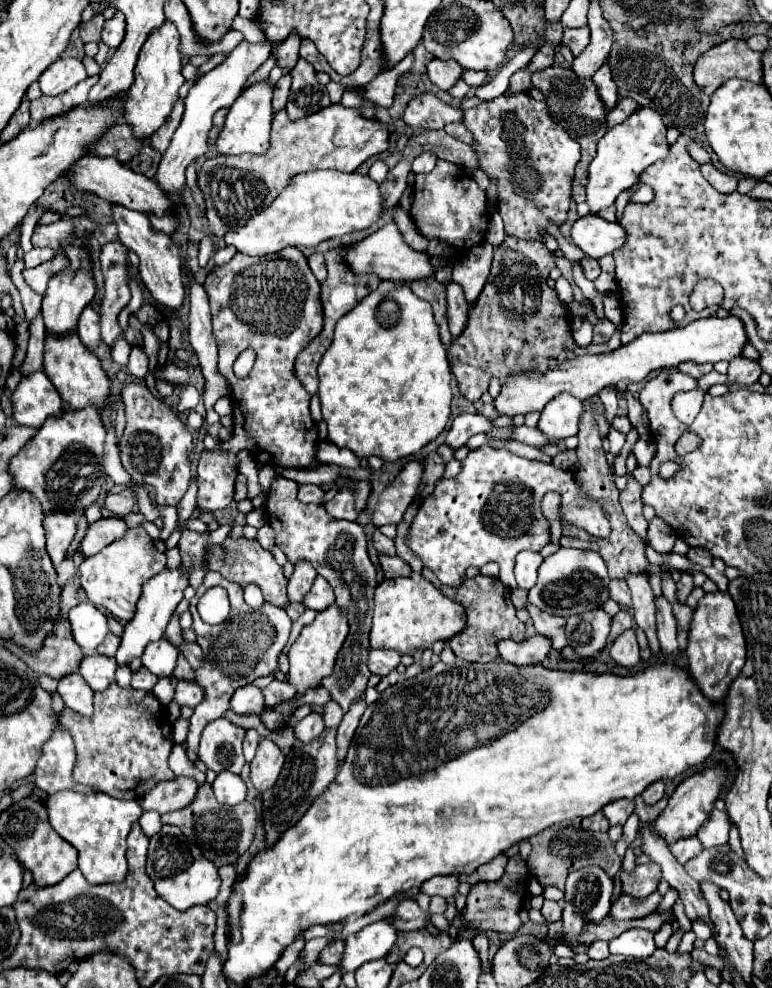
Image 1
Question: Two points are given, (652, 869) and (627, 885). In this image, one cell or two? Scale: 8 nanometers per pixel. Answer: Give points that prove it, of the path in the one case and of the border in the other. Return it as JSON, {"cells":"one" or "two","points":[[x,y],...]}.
{"cells":"one","points":[[641,876]]}

